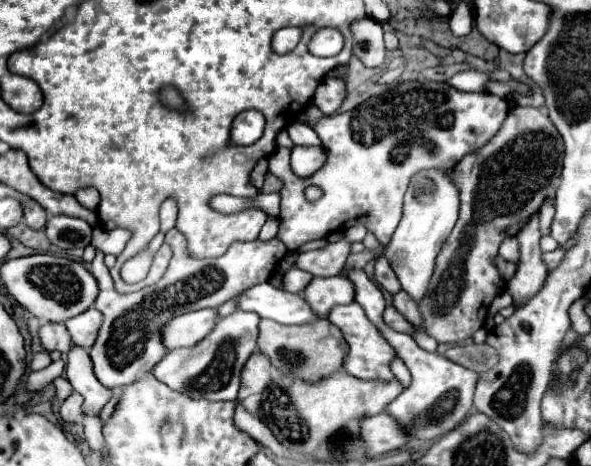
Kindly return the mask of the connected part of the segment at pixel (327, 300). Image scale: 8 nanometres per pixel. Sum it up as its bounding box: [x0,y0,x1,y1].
[305,275,355,317]

